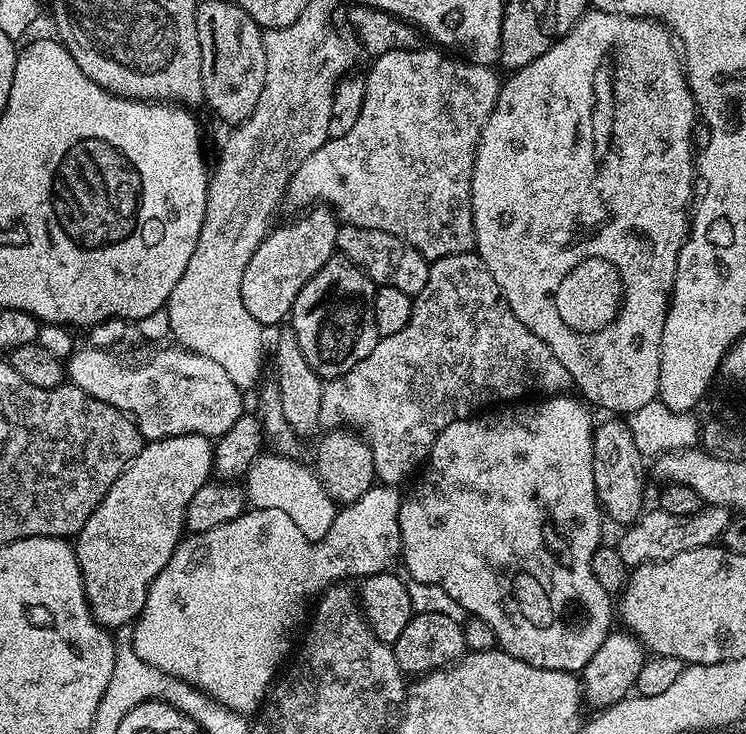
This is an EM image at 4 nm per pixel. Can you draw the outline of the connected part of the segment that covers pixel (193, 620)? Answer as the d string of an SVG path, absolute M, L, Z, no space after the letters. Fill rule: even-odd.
M377 483L370 490L366 490L366 494L362 494L362 498L358 498L353 504L343 505L337 511L333 525L326 531L325 536L315 542L307 540L303 536L302 532L298 530L298 526L294 524L293 519L285 511L254 507L249 507L242 515L230 522L222 522L222 526L218 526L214 530L193 532L185 535L181 539L180 545L174 550L170 562L166 562L166 566L162 566L162 570L154 578L154 582L146 594L146 600L140 615L136 617L131 625L132 649L136 651L138 658L142 658L142 662L146 662L163 672L169 672L172 676L179 676L181 680L194 685L197 690L206 693L211 700L218 701L219 704L226 706L230 711L241 714L255 713L263 705L264 698L268 695L268 689L272 687L278 673L281 671L282 665L289 659L290 653L293 651L292 631L299 626L300 619L302 619L302 624L306 613L309 611L310 601L319 597L321 592L325 592L333 584L347 581L349 579L347 576L363 578L373 576L379 572L389 571L393 567L392 559L395 556L397 559L401 555L398 514L400 513L402 496L401 493L396 492L399 491L395 487Z

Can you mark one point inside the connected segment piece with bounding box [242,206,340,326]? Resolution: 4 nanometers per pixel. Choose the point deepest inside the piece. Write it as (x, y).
(289, 256)

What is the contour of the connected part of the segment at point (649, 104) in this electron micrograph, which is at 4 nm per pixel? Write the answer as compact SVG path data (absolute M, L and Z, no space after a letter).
M588 10L562 39L554 42L554 46L542 54L542 58L534 58L534 62L515 69L509 76L512 77L500 85L498 102L486 126L482 126L476 147L472 171L474 250L482 262L486 262L486 270L494 274L494 282L498 282L510 310L514 310L514 318L518 318L526 330L542 338L542 342L554 350L554 358L566 366L569 381L589 405L597 404L605 408L608 414L637 412L646 406L646 402L657 399L660 394L662 326L666 322L678 254L690 231L690 201L694 196L694 148L692 152L691 136L692 127L698 124L698 113L688 80L684 76L677 41L658 20Z

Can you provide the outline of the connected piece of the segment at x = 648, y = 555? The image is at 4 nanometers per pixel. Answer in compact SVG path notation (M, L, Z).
M705 506L699 508L693 516L683 516L682 514L670 514L663 510L645 511L635 524L627 525L620 536L620 541L615 541L614 547L618 554L622 554L622 562L628 564L629 569L637 568L639 564L653 564L656 560L669 560L674 558L674 554L682 554L682 550L694 550L707 544L716 544L721 539L730 519L729 509L714 508Z

